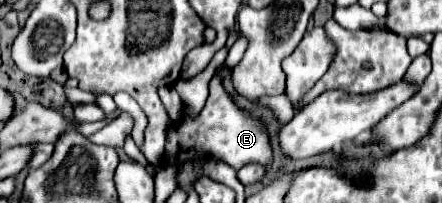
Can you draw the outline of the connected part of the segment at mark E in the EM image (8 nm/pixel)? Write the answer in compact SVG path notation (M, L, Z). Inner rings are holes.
M215 75L209 83L209 97L205 107L195 117L191 117L183 107L181 119L169 125L163 161L165 165L175 169L179 169L185 163L199 165L207 161L221 161L231 165L233 169L239 169L241 165L249 165L249 163L271 165L273 145L267 131L267 123L259 117L253 117L245 109L237 107L233 97L225 91L221 75Z

